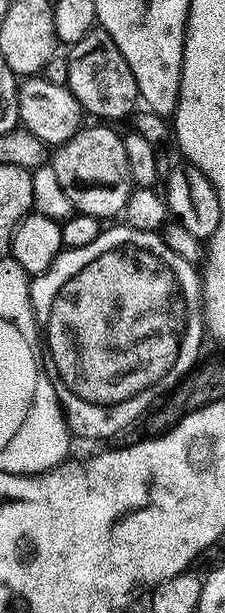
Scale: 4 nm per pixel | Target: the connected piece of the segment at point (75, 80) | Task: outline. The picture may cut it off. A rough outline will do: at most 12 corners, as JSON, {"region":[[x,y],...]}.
{"region":[[99,26],[67,49],[68,83],[101,121],[131,117],[134,70]]}

